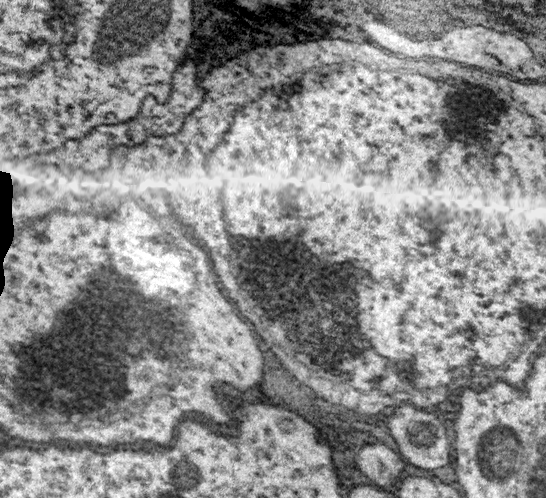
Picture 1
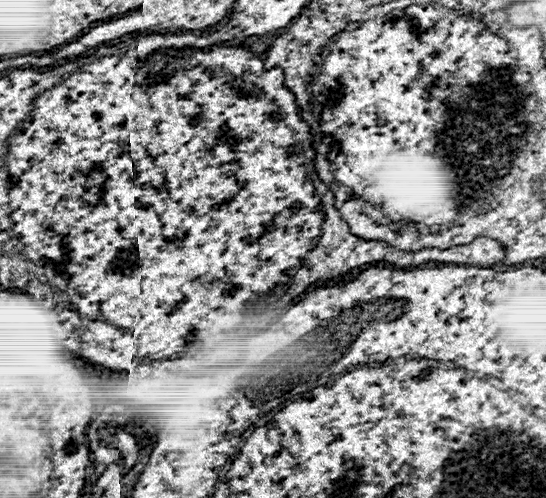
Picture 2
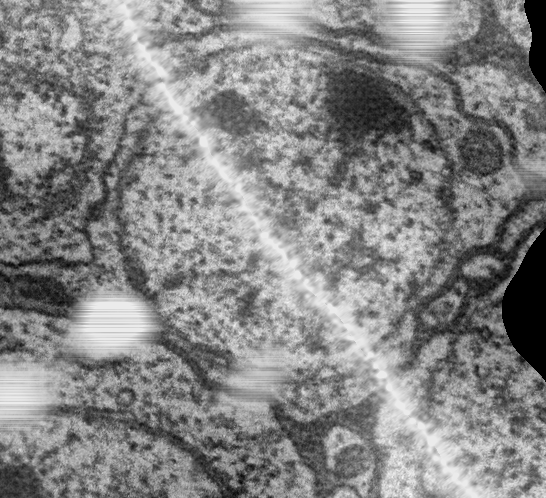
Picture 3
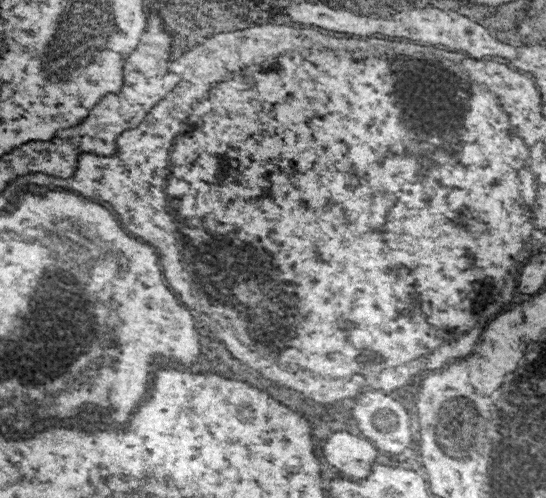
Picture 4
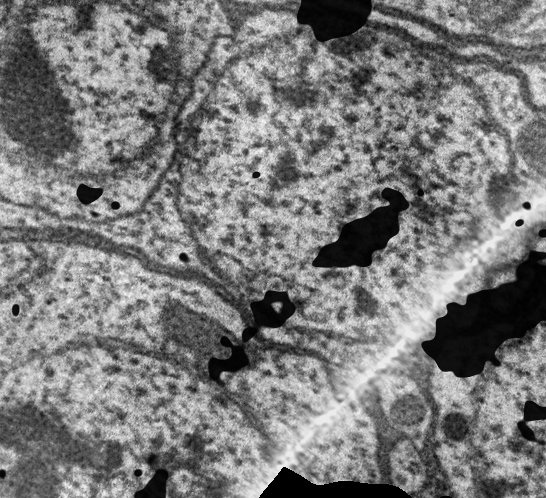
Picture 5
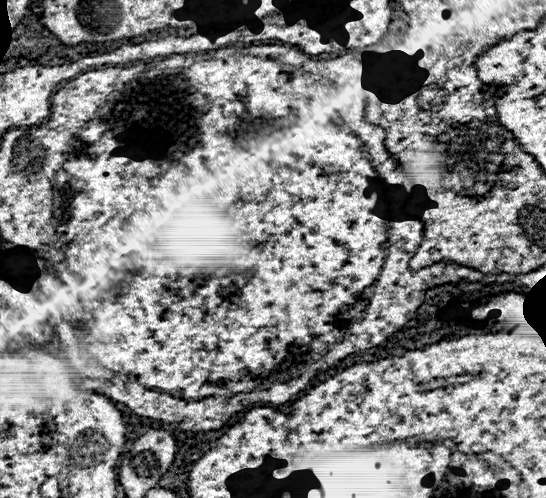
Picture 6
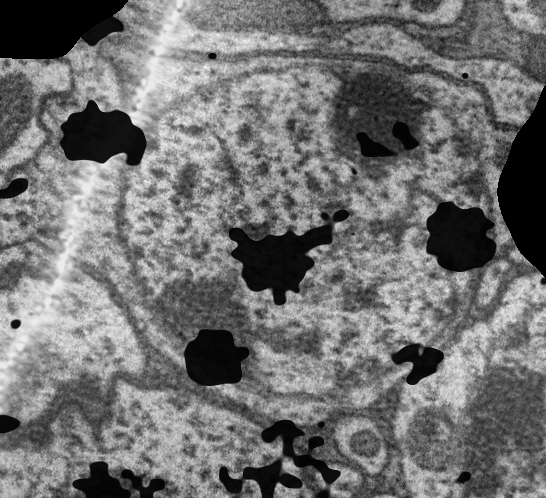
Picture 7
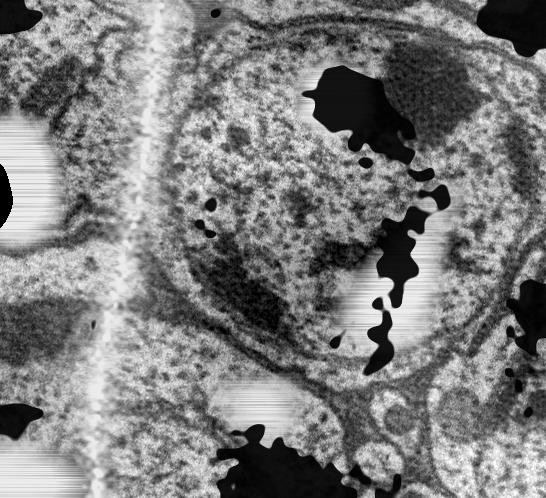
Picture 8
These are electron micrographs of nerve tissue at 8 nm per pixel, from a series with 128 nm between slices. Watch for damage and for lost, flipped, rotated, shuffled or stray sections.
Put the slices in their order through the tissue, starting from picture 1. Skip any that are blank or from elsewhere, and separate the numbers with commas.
1, 4, 7, 8, 6, 3, 5, 2

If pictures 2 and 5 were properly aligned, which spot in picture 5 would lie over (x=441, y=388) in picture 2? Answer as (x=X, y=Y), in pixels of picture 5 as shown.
(x=65, y=360)

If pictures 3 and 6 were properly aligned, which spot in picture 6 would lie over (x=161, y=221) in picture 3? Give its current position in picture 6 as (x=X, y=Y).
(x=338, y=235)

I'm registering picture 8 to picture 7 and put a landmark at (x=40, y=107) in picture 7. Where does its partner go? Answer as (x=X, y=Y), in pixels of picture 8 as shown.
(x=107, y=55)

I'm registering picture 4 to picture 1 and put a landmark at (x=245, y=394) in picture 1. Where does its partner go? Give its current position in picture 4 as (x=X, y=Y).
(x=202, y=387)

